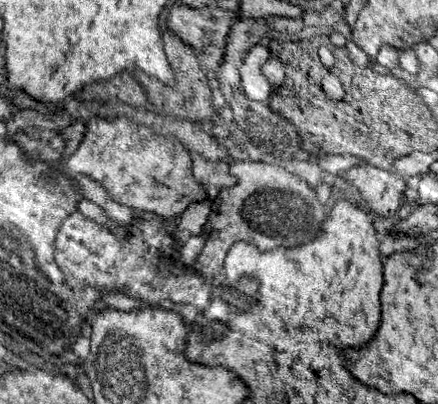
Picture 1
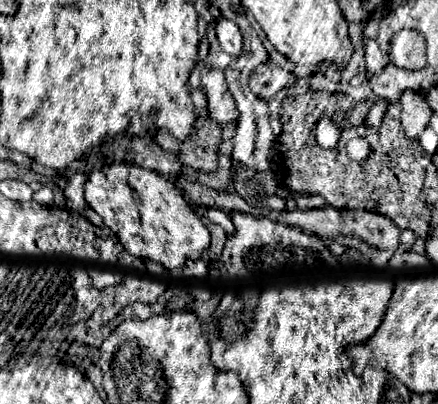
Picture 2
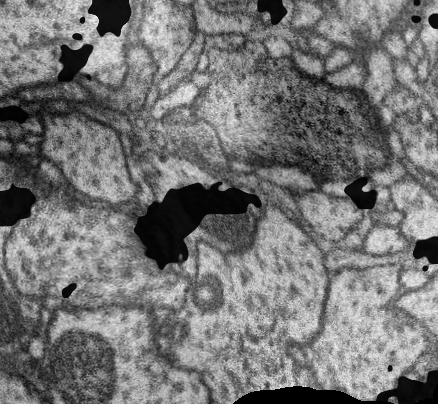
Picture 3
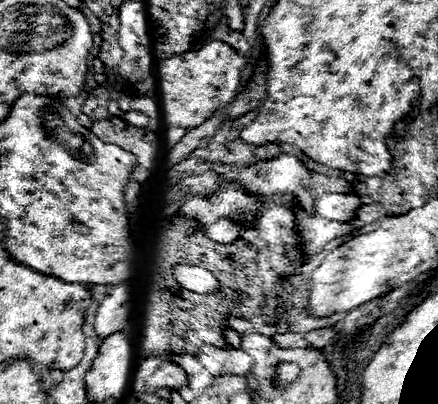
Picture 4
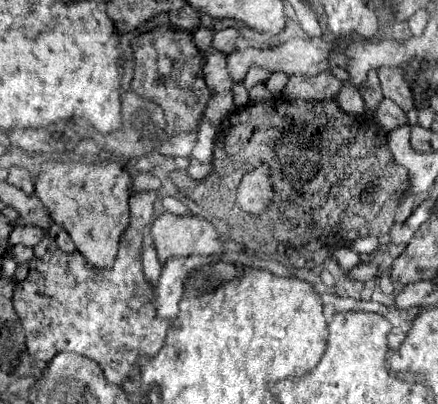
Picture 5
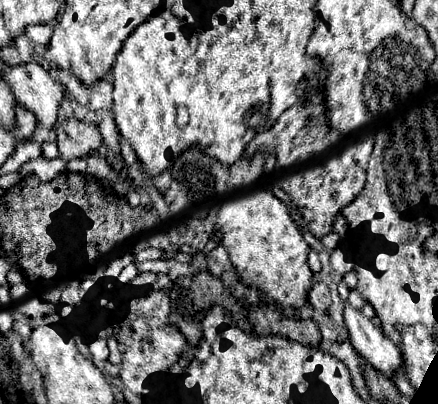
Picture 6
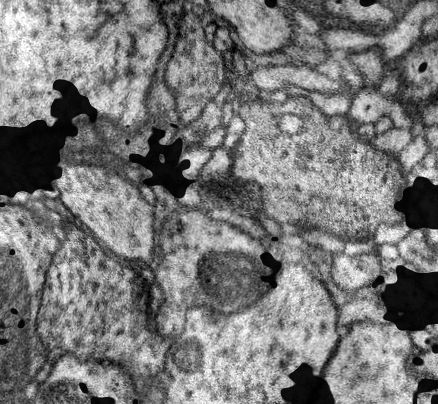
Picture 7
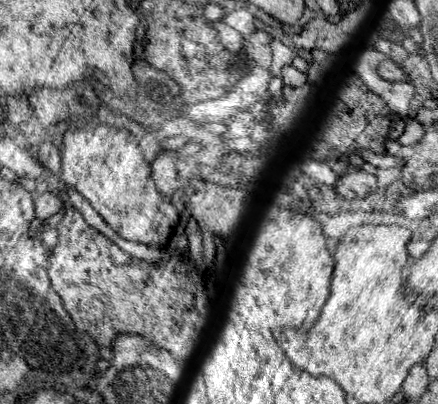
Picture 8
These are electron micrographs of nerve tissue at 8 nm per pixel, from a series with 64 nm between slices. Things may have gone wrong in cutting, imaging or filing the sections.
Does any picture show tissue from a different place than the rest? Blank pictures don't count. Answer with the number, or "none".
none

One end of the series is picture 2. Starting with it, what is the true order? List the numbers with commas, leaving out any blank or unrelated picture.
2, 4, 1, 3, 7, 6, 8, 5

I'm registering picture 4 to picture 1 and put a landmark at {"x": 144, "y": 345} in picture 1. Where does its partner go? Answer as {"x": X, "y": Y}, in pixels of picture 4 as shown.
{"x": 51, "y": 56}

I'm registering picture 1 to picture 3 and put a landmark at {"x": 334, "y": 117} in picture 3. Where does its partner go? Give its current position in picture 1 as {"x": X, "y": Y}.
{"x": 390, "y": 103}

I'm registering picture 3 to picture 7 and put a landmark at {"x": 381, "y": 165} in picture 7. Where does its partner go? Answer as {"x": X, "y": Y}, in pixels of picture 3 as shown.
{"x": 350, "y": 99}

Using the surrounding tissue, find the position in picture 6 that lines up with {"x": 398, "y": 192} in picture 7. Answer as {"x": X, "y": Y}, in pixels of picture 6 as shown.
{"x": 11, "y": 205}

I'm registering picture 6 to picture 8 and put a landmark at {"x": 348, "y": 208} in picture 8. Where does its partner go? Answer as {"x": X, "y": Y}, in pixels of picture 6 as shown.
{"x": 89, "y": 116}

